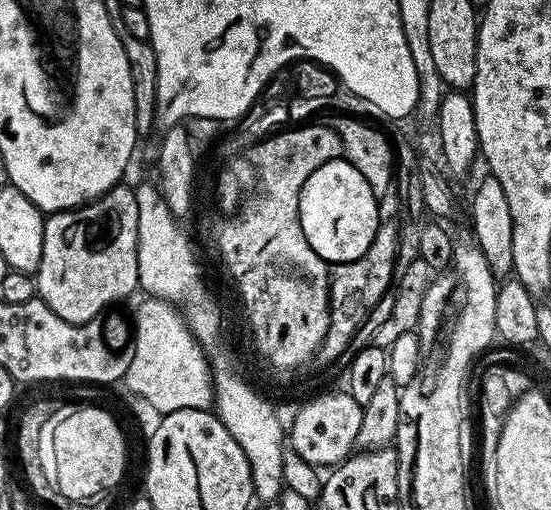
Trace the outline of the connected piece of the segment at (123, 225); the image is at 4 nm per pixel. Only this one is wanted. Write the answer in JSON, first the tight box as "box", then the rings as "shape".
{"box":[34,185,140,323],"shape":[[[117,185],[98,199],[86,203],[74,211],[57,211],[44,220],[44,240],[42,241],[42,261],[34,273],[39,298],[62,321],[85,323],[97,318],[103,307],[124,299],[132,290],[137,290],[140,282],[138,273],[138,201],[131,186]]]}

